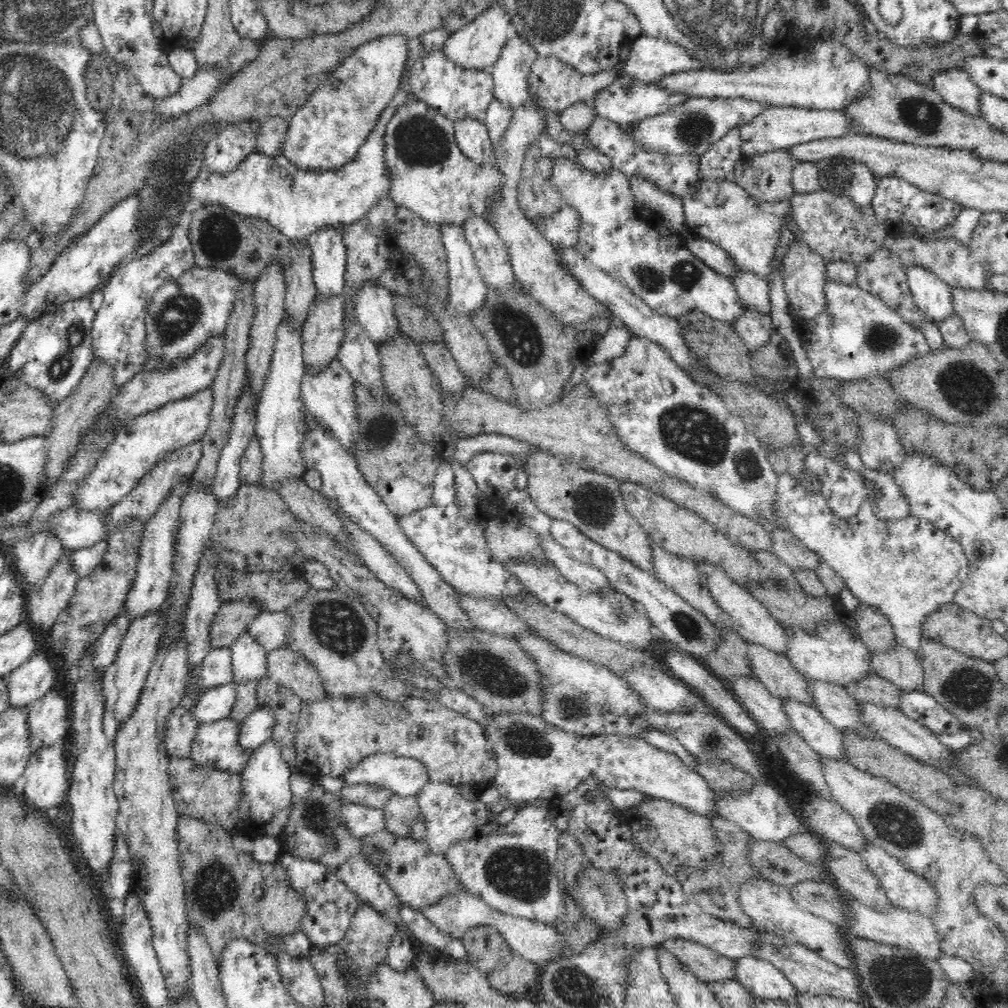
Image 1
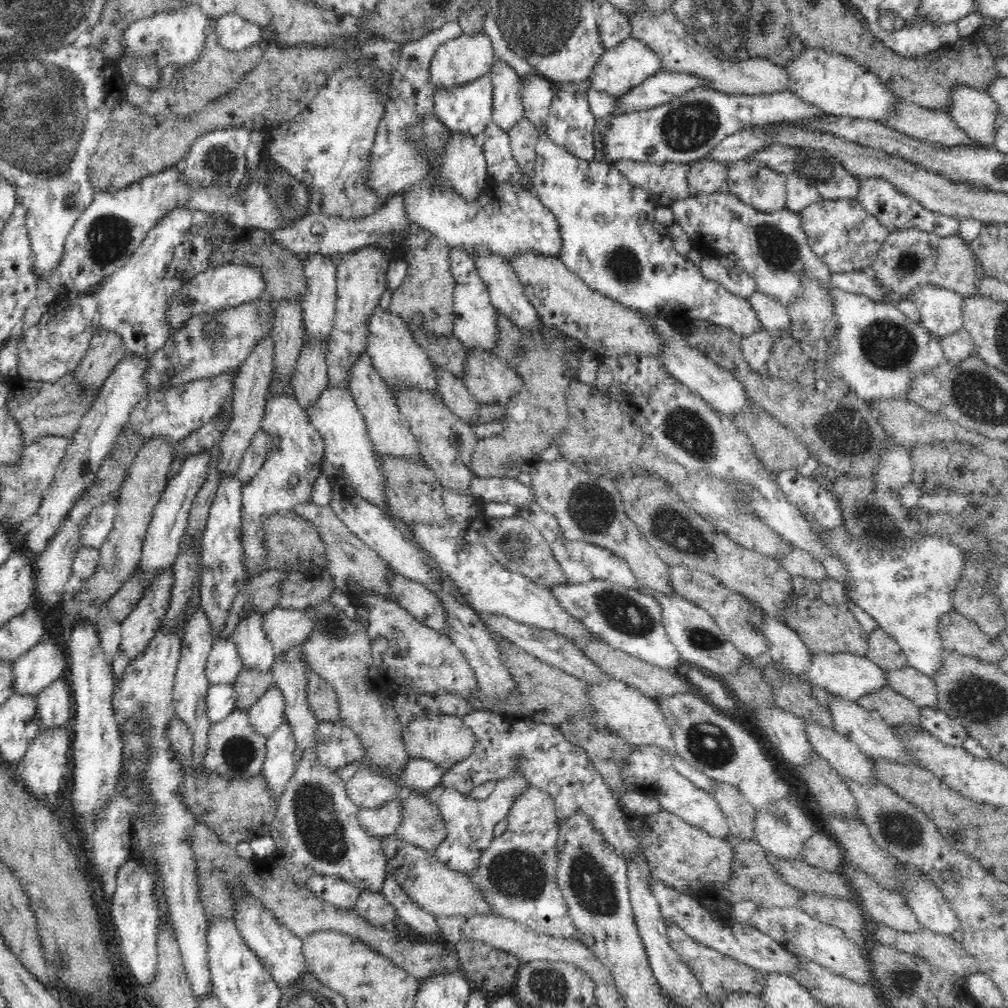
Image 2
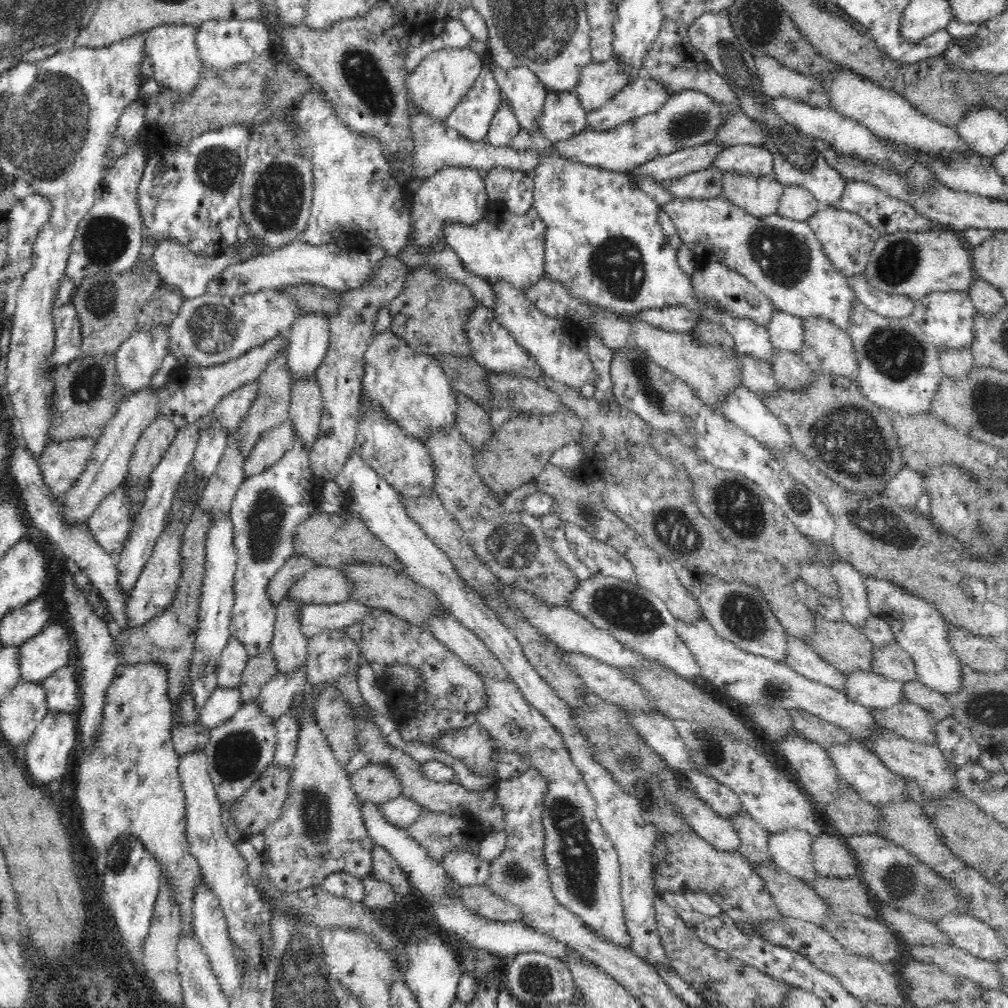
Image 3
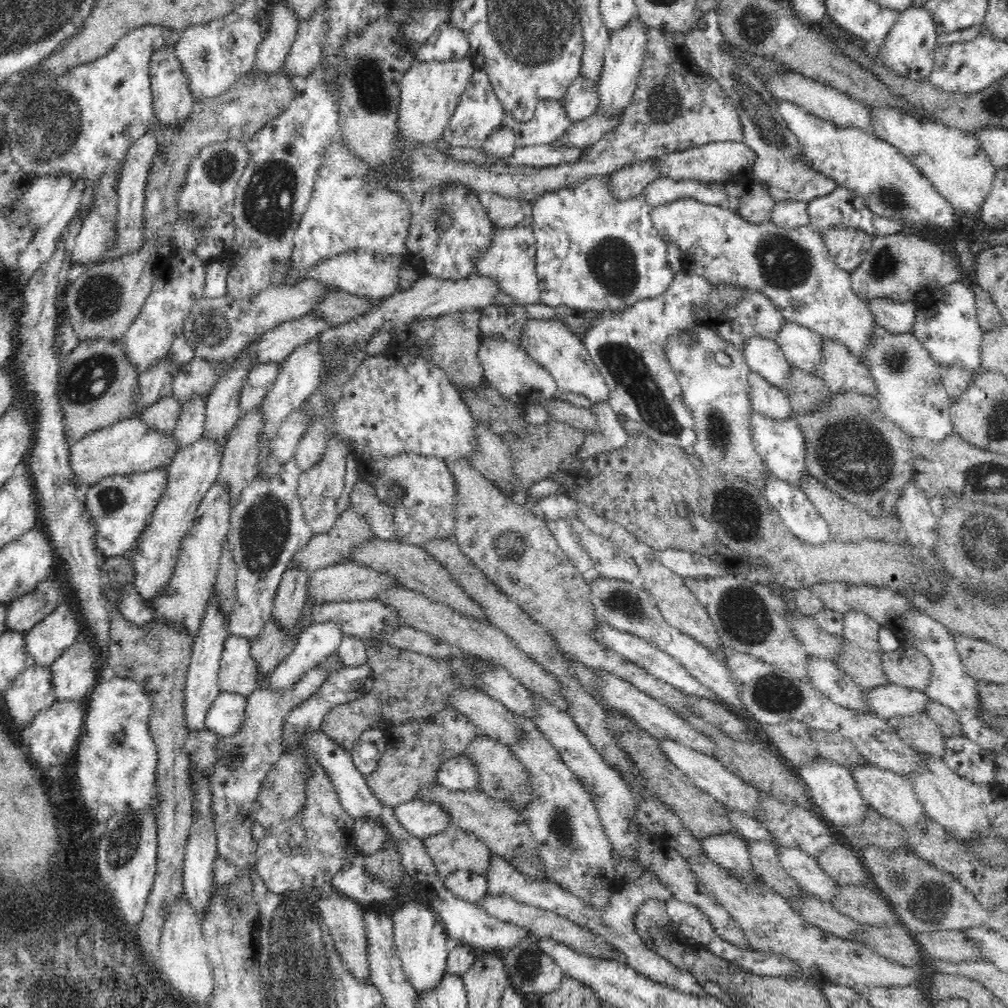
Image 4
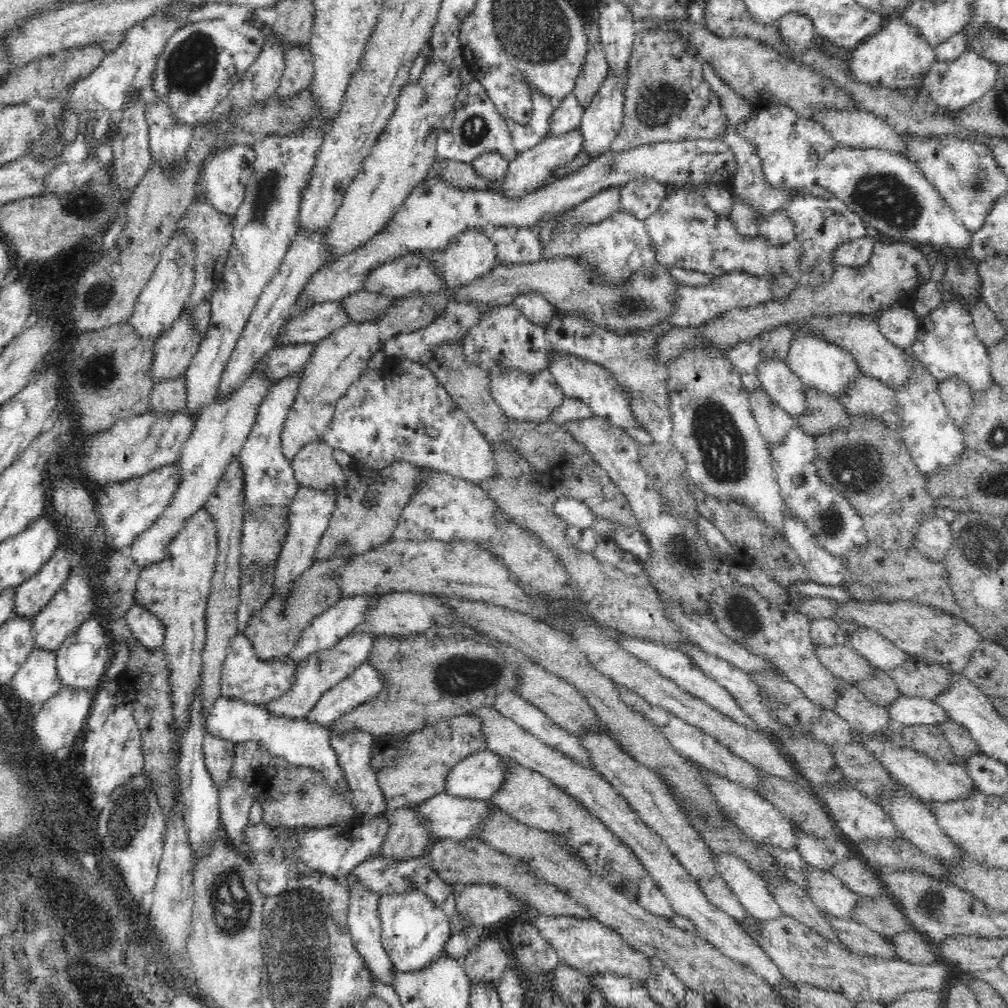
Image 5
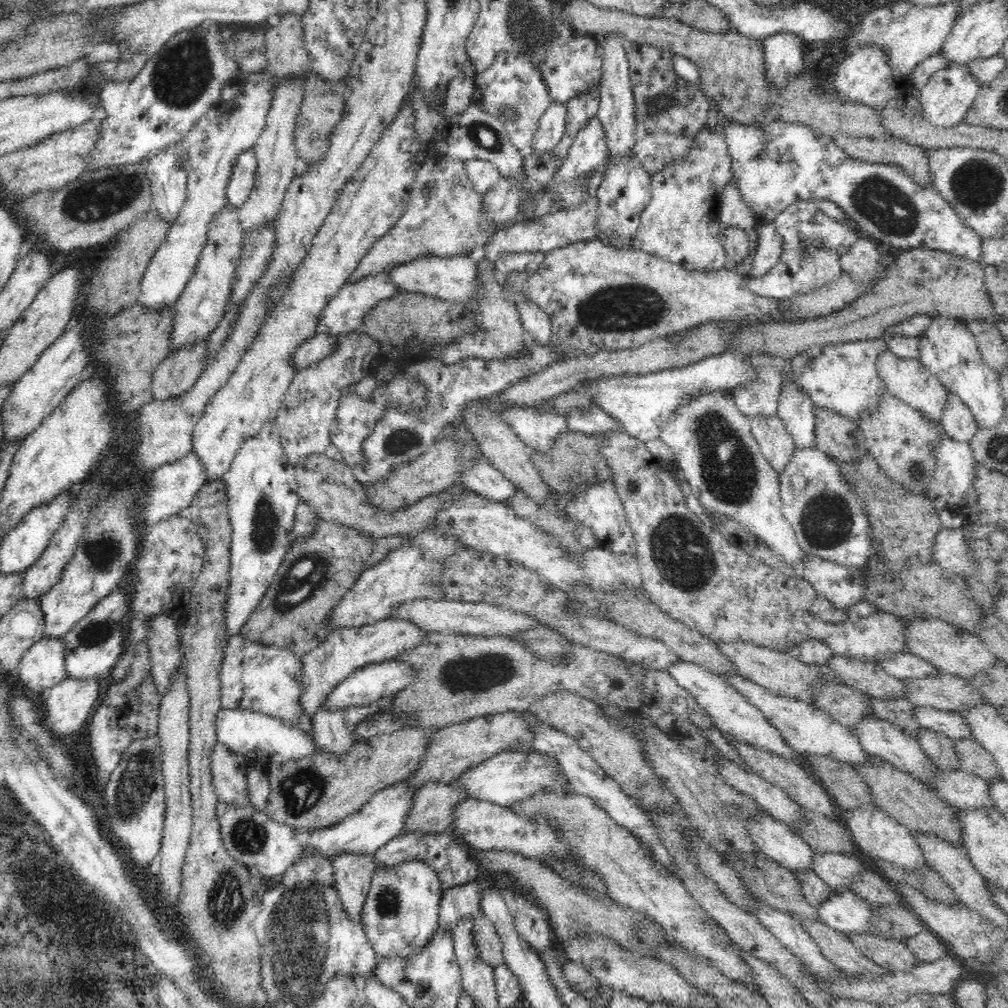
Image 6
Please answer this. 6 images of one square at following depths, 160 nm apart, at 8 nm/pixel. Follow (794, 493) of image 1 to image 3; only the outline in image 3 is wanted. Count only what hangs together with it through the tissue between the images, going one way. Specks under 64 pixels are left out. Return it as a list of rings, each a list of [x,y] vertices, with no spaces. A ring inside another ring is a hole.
[[[866,576],[865,585],[870,611],[890,625],[896,643],[913,659],[918,681],[942,695],[961,690],[961,663],[948,639],[948,622],[936,607],[923,598],[875,576]]]

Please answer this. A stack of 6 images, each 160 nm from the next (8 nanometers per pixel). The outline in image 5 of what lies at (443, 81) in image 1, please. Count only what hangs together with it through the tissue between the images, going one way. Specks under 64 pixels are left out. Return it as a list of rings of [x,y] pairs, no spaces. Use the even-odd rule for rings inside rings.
[[[472,79],[466,86],[461,86],[452,114],[444,120],[444,126],[437,138],[437,157],[450,161],[463,161],[471,163],[482,154],[498,152],[500,156],[512,162],[519,154],[513,146],[510,129],[507,121],[496,110],[487,90],[479,80]]]

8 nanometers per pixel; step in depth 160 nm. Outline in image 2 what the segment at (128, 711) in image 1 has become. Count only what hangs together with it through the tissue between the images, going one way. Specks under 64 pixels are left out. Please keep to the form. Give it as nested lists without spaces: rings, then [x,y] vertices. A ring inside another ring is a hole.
[[[173,569],[162,571],[141,593],[140,600],[136,603],[131,613],[121,622],[121,650],[128,655],[128,661],[134,662],[140,654],[144,654],[146,646],[150,645],[152,638],[156,637],[157,631],[160,630],[162,622],[170,606],[170,596],[172,596],[172,577]]]

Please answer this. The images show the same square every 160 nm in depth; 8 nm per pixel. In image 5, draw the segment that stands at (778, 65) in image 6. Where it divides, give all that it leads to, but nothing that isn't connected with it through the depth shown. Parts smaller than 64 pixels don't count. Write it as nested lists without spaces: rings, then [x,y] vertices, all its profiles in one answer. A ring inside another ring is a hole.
[[[786,14],[779,20],[779,36],[783,38],[783,43],[787,48],[787,54],[800,56],[804,54],[810,46],[812,38],[814,38],[815,28],[813,27],[811,18],[805,14]]]

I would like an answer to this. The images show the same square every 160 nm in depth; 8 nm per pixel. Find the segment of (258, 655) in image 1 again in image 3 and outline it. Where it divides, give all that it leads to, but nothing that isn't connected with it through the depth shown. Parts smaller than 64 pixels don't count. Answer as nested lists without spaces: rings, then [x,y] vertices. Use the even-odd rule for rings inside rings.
[[[295,434],[292,448],[274,466],[263,473],[246,477],[231,504],[237,569],[234,577],[235,599],[230,633],[238,638],[249,657],[271,650],[276,622],[276,607],[268,599],[268,582],[296,552],[296,528],[318,512],[312,497],[310,448]]]

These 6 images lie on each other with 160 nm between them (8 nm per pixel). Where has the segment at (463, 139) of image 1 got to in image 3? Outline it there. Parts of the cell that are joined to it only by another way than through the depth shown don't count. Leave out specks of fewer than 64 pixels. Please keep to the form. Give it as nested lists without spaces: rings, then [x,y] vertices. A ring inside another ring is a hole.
[[[445,167],[438,170],[415,193],[412,207],[411,226],[414,227],[411,242],[419,248],[432,246],[436,242],[446,244],[445,227],[460,223],[471,226],[484,221],[490,207],[486,184],[480,178],[478,169],[466,167]]]

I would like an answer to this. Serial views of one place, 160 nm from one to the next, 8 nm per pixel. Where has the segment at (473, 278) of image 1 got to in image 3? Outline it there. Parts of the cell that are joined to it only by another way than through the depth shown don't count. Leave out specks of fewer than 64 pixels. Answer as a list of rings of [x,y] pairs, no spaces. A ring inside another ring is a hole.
[[[476,303],[476,308],[470,312],[470,318],[466,322],[466,335],[470,341],[470,354],[472,358],[482,368],[494,374],[505,374],[505,376],[522,376],[531,378],[536,382],[544,383],[543,370],[535,361],[533,356],[530,356],[519,344],[518,341],[511,335],[511,332],[501,326],[496,320],[496,313],[493,308]]]

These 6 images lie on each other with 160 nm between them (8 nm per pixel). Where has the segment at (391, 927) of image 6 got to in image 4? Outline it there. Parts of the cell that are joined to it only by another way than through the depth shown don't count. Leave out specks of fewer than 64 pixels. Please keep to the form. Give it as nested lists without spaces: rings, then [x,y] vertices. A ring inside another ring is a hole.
[[[406,902],[392,912],[394,944],[401,958],[404,976],[416,992],[433,989],[447,972],[451,941],[437,915],[424,902]]]

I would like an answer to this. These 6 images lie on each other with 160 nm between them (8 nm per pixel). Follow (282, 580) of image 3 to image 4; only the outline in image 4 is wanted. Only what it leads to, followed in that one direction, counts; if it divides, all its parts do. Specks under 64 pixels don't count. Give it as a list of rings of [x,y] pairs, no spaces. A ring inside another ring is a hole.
[[[348,505],[348,507],[338,515],[334,526],[324,534],[312,536],[308,544],[294,555],[289,566],[300,567],[311,574],[319,568],[342,563],[345,557],[348,556],[354,548],[358,548],[358,546],[366,544],[368,540],[374,539],[375,536],[374,533],[372,533],[370,521],[368,521],[366,517],[362,517],[358,511],[354,511],[352,506]]]

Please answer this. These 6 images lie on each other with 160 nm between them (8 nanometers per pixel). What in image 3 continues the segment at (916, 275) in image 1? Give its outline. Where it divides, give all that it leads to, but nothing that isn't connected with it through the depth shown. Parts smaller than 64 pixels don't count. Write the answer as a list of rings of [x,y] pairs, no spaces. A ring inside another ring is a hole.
[[[937,291],[915,302],[911,317],[922,327],[922,330],[932,339],[940,351],[960,350],[971,346],[974,340],[974,320],[978,312],[969,292]]]

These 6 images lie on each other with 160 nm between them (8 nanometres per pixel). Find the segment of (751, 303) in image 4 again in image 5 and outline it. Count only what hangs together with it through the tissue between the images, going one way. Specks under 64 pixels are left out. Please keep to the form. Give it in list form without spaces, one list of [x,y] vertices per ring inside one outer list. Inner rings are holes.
[[[798,323],[784,324],[768,332],[756,335],[752,340],[744,340],[726,350],[729,361],[736,367],[743,389],[749,394],[760,390],[758,366],[770,358],[786,360],[790,342],[799,329]]]

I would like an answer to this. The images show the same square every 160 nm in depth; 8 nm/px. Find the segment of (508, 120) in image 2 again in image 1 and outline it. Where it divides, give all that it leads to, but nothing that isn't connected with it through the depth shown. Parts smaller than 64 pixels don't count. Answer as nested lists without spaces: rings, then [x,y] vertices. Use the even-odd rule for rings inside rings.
[[[517,33],[507,40],[496,64],[489,70],[493,76],[493,95],[515,111],[530,100],[528,74],[537,52]]]

